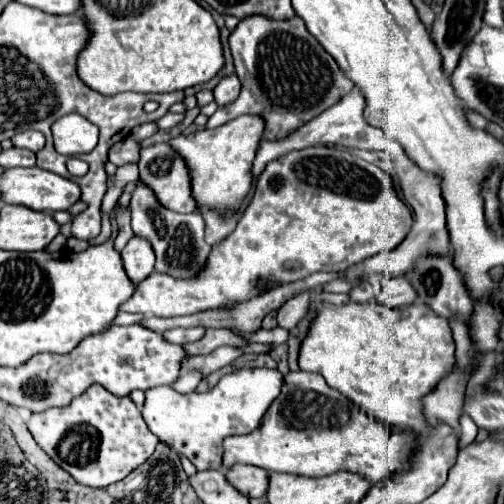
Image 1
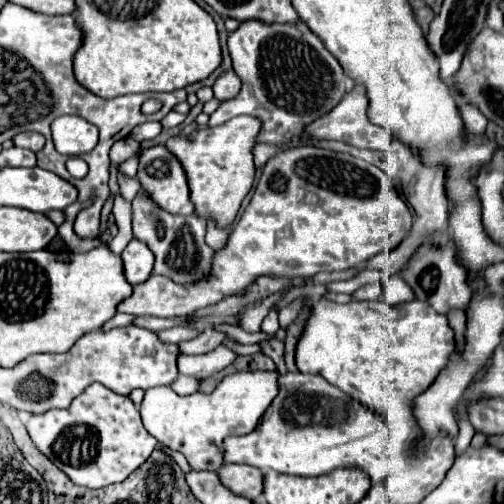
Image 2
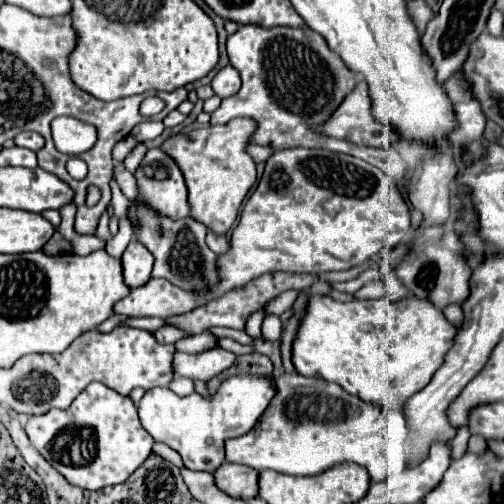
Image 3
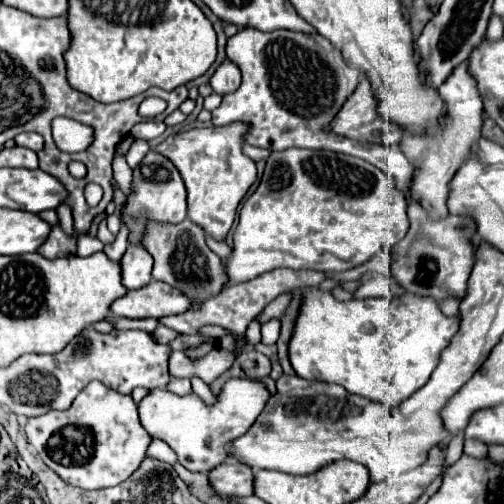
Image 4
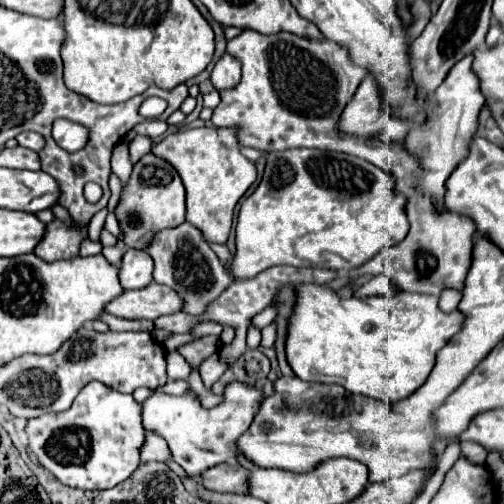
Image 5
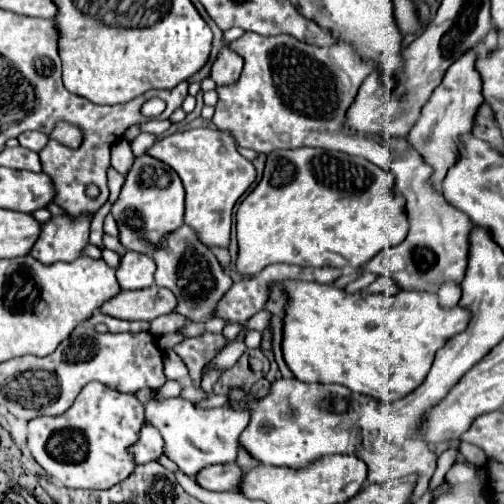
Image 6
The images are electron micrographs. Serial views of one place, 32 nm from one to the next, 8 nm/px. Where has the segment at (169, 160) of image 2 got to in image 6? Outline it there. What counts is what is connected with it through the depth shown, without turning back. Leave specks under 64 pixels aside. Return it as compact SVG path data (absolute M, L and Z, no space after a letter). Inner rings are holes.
M138 156L126 176L118 200L112 204L110 214L118 224L118 238L124 246L128 250L152 256L154 250L162 248L166 236L182 226L184 188L178 174L152 156Z

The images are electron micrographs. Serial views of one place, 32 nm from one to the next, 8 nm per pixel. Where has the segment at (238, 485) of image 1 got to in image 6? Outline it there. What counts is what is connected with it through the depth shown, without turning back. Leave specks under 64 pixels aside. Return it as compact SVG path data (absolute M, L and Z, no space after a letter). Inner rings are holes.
M216 464L202 468L196 474L196 482L214 492L224 492L224 490L238 490L242 478L242 470L236 464Z

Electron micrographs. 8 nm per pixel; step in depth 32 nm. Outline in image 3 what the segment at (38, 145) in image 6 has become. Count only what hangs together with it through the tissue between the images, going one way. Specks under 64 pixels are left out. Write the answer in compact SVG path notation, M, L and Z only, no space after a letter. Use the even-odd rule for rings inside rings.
M22 132L14 138L16 146L22 146L22 148L30 148L34 152L38 152L42 146L44 146L44 138L36 132Z

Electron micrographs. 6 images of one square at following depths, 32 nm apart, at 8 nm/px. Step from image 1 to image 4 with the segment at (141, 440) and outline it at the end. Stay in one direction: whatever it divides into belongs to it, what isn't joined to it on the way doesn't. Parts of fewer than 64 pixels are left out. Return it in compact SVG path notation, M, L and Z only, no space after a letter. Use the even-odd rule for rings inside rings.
M90 382L68 410L52 410L44 416L30 418L26 434L48 468L54 468L66 484L84 490L98 490L124 482L140 466L150 444L150 436L140 424L138 404L132 396L120 394L100 382Z

